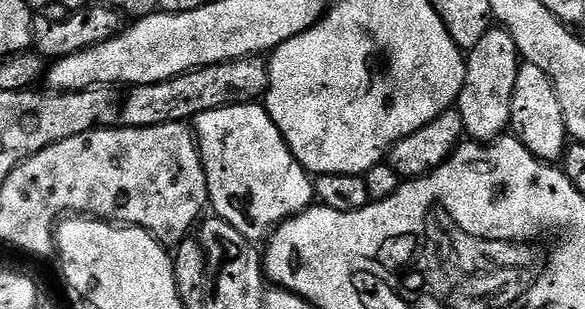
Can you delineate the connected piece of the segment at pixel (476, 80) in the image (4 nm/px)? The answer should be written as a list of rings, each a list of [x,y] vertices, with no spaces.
[[[490,27],[483,39],[468,50],[465,63],[465,82],[457,96],[455,108],[465,124],[466,134],[478,143],[496,141],[510,128],[511,99],[515,91],[515,75],[519,54],[515,39],[506,29]]]

